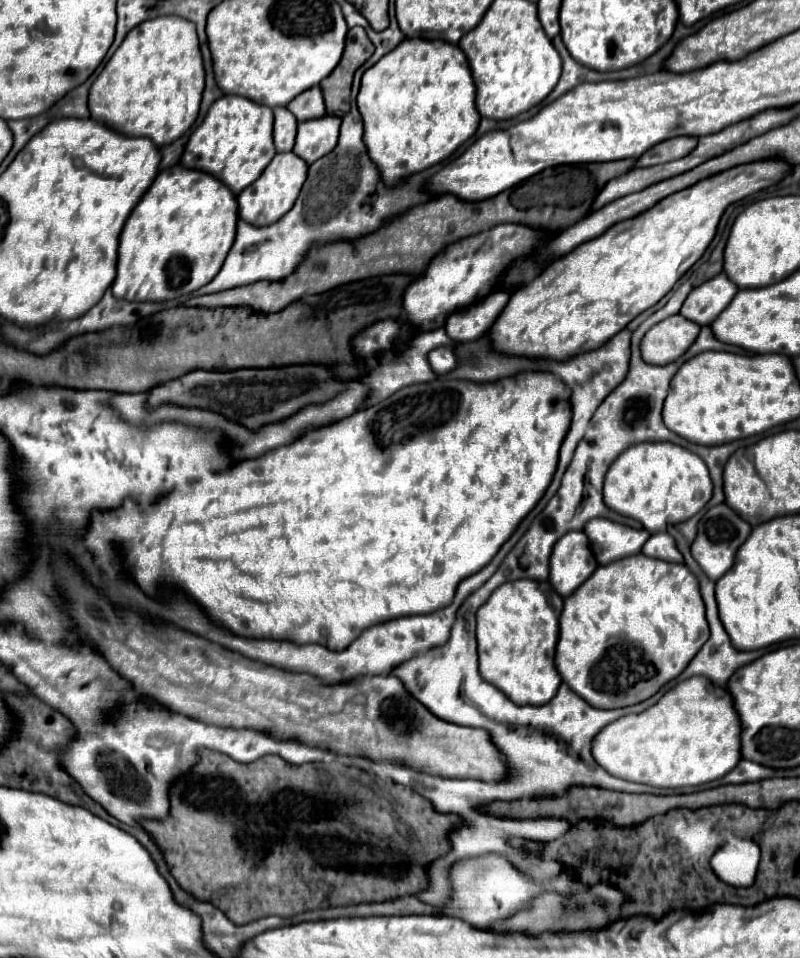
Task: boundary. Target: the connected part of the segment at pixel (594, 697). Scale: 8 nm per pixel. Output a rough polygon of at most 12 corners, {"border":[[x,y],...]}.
{"border":[[643,553],[565,599],[555,665],[635,705],[709,639],[697,577]]}

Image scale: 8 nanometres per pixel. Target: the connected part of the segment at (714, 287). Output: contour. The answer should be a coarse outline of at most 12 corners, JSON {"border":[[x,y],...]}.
{"border":[[725,273],[691,291],[681,315],[711,325],[739,287]]}

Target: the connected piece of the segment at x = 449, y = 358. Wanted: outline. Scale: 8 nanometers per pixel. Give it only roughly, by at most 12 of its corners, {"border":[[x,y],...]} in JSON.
{"border":[[437,347],[427,355],[435,375],[457,365],[453,347]]}

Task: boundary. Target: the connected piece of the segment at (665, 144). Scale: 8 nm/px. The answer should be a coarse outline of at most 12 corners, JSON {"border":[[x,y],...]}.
{"border":[[697,137],[661,141],[639,157],[635,167],[681,159],[695,149]]}

